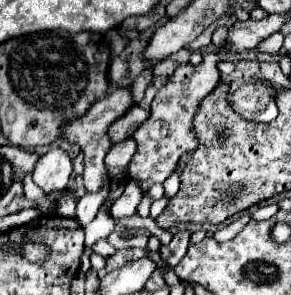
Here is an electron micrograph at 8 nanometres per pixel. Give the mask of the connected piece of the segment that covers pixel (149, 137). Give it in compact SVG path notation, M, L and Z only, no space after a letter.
M208 54L198 66L192 64L180 64L176 72L168 78L168 82L158 90L158 94L152 100L152 116L132 134L136 140L136 154L132 156L128 164L128 180L134 180L142 192L146 192L152 184L164 184L164 180L174 172L178 158L194 148L194 136L192 136L192 116L196 110L196 104L210 94L218 80L218 64L220 56Z

